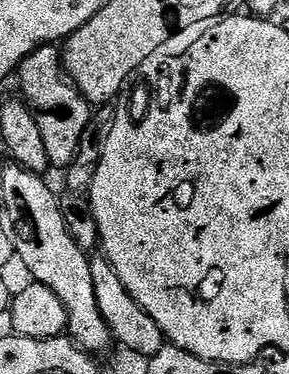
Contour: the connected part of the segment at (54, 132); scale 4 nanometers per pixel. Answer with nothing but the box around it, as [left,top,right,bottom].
[16,45,93,170]

